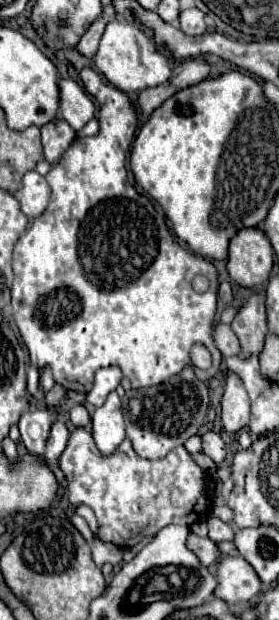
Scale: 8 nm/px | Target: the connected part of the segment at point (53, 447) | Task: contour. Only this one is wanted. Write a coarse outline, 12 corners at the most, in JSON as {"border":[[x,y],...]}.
{"border":[[55,421],[45,447],[45,459],[59,459],[69,431]]}

